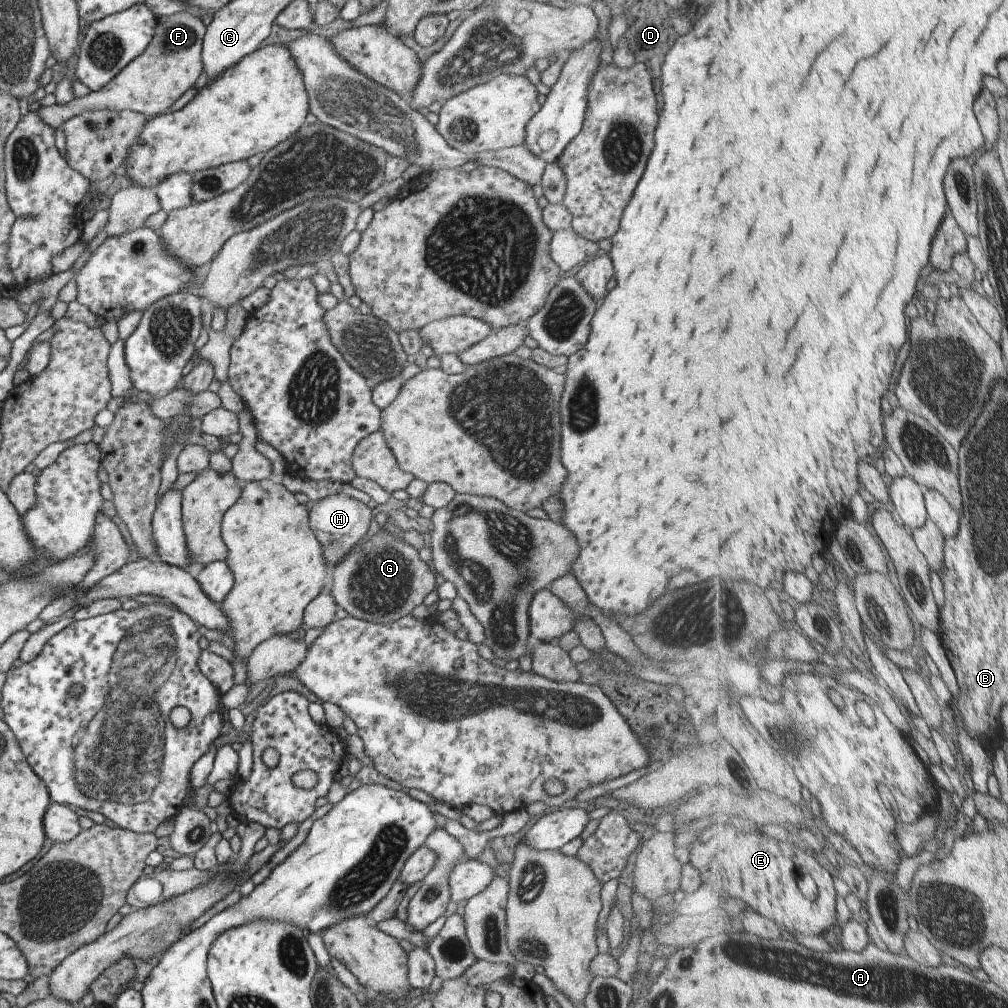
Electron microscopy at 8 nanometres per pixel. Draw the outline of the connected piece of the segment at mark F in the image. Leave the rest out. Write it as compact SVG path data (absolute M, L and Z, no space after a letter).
M184 10L156 18L156 21L153 36L145 50L133 58L103 88L73 98L65 104L39 106L35 110L37 118L55 129L60 128L67 119L89 110L135 111L148 118L165 114L171 104L191 87L201 74L201 47L206 27L197 17Z

